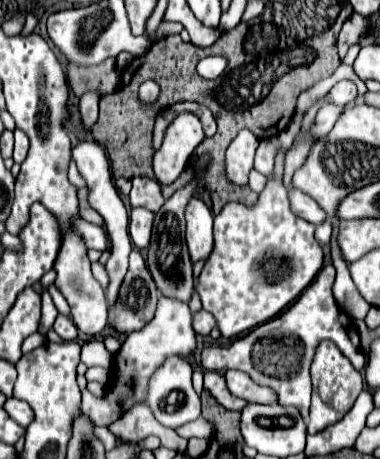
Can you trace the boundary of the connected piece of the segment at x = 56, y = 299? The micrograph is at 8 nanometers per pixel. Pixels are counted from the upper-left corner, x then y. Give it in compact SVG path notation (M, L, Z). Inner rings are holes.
M54 284L50 285L48 291L53 299L53 302L59 311L60 314L69 316L70 315L70 307L63 297L63 295L59 292L59 290L55 287Z

